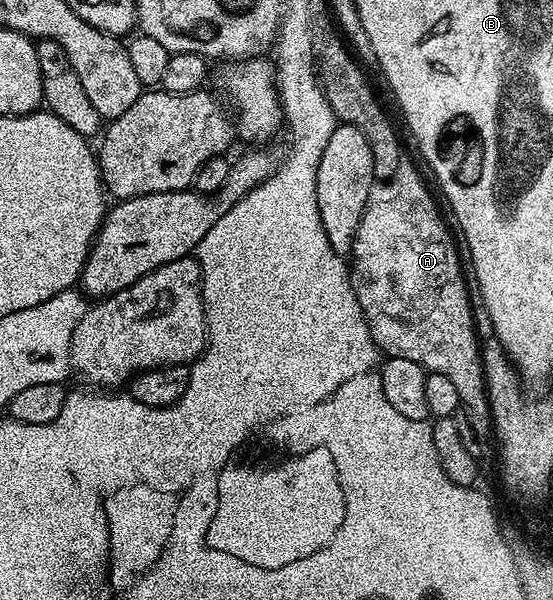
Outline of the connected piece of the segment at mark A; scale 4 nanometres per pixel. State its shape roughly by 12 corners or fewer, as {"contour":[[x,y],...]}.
{"contour":[[408,162],[374,183],[357,301],[386,357],[491,424],[457,244]]}

